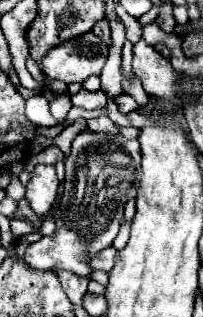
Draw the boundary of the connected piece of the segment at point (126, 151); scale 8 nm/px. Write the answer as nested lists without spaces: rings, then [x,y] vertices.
[[[83,132],[73,140],[71,154],[65,158],[65,190],[63,190],[63,200],[61,208],[55,214],[55,224],[57,230],[53,236],[43,236],[41,240],[33,242],[25,250],[25,262],[29,266],[35,266],[39,270],[71,270],[79,276],[89,278],[91,268],[89,268],[89,258],[101,252],[103,248],[109,248],[113,238],[119,232],[119,220],[123,216],[123,206],[129,200],[129,194],[137,192],[139,180],[141,180],[141,148],[137,140],[127,140],[121,134],[117,136],[107,136],[101,132]]]

